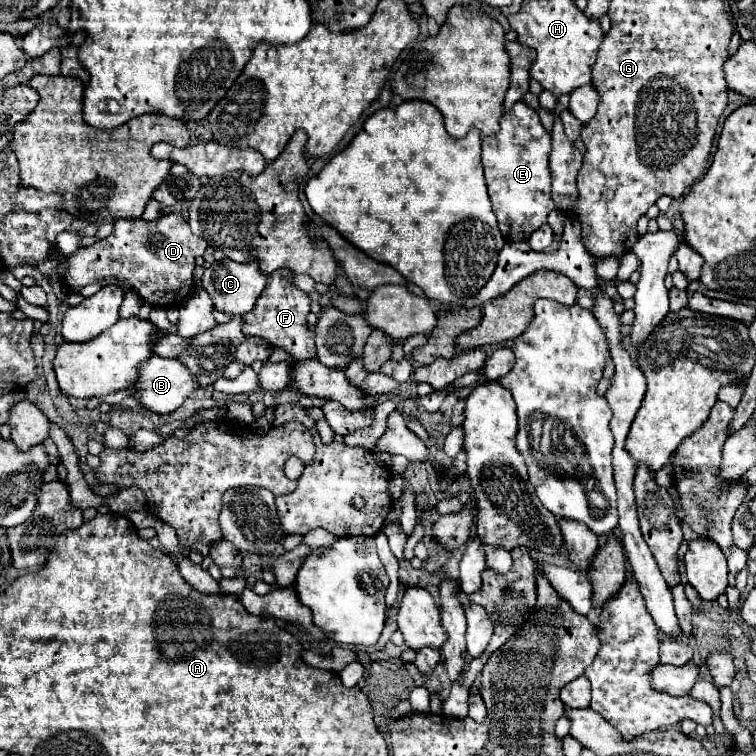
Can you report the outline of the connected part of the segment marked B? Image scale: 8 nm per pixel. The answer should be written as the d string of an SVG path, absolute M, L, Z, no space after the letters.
M151 356L139 366L137 396L139 402L159 414L177 410L193 392L197 392L197 378L179 362L179 358Z

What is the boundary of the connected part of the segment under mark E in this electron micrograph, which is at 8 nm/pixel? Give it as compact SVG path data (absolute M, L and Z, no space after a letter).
M519 100L509 112L503 112L497 136L483 138L481 144L485 180L493 212L499 220L499 230L507 240L529 240L529 236L547 222L547 214L555 208L547 166L551 134L543 128L537 112Z

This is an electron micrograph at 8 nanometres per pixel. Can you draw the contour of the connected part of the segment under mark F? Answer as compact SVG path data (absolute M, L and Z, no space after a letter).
M275 270L275 274L269 276L269 282L265 290L261 292L255 308L245 316L243 334L245 336L259 336L267 340L271 346L279 346L287 350L295 358L313 358L315 356L315 340L313 332L307 324L307 314L311 306L309 294L299 290L293 282L291 270Z

